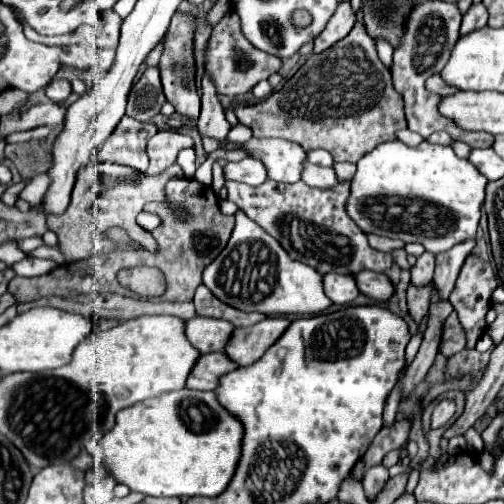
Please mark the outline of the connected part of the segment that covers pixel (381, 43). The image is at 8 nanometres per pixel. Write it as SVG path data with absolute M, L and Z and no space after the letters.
M375 38L375 46L377 46L377 52L381 56L381 62L385 66L391 66L391 54L393 54L393 46L385 40L385 38Z

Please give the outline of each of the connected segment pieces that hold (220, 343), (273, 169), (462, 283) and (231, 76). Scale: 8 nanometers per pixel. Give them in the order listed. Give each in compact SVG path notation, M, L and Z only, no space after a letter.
M195 316L185 322L185 334L189 342L201 352L221 352L225 350L225 344L229 342L235 326L229 324L227 320L213 320L213 318L203 318Z
M251 138L243 146L253 158L263 160L269 170L269 178L277 182L299 182L307 164L307 152L289 140L257 140Z
M469 256L461 268L461 274L457 278L457 284L455 284L455 290L451 292L449 296L449 302L451 306L455 308L455 312L459 314L459 322L461 326L465 328L465 334L467 334L467 348L473 348L477 338L485 332L487 324L485 324L485 314L489 310L489 302L491 302L491 294L493 290L498 287L499 282L496 269L489 262L483 262L481 258L477 256Z
M235 12L225 14L221 22L213 28L213 34L207 42L207 74L213 80L219 96L239 96L249 92L261 80L267 80L271 74L281 70L281 60L277 56L269 56L255 46L241 34L239 16Z

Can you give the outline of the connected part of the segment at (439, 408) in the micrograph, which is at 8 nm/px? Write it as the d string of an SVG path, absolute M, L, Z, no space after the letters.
M449 398L441 400L441 402L435 406L435 410L433 410L431 428L441 428L441 426L445 426L445 424L451 420L453 414L455 414L455 402L449 400Z

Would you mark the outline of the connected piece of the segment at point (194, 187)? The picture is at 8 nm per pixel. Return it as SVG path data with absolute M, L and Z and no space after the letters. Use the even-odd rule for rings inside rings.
M169 180L167 186L167 202L165 204L149 204L145 210L161 216L161 226L151 234L157 238L159 250L155 252L155 266L167 278L167 290L163 296L153 298L155 302L187 302L193 300L195 288L201 284L201 272L207 264L211 264L217 254L227 246L227 240L233 232L235 218L219 212L219 202L211 186L203 186L195 180ZM173 206L181 206L185 218L177 216Z

